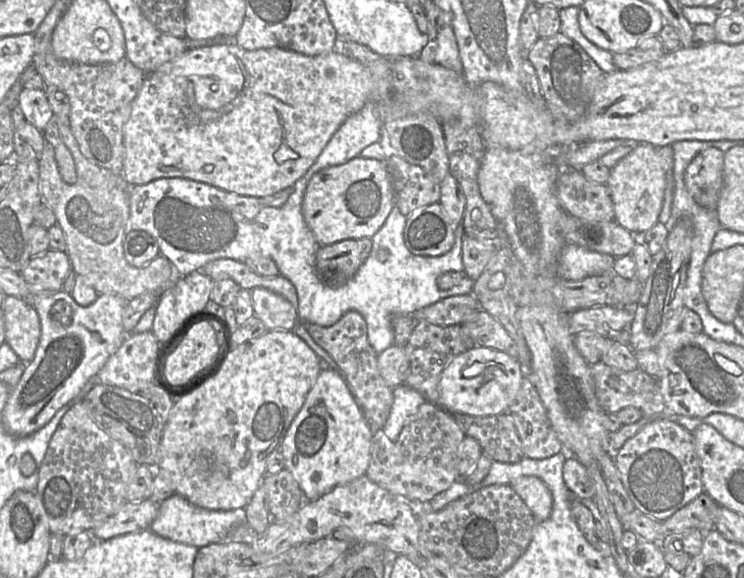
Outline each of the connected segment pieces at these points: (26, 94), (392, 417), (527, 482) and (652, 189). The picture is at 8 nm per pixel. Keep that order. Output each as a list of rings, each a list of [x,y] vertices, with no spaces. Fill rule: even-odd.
[[[23,89],[19,95],[18,105],[23,111],[26,122],[42,132],[54,119],[54,113],[42,89]]]
[[[405,383],[394,387],[393,394],[393,405],[383,431],[391,441],[396,441],[407,419],[418,411],[426,399]]]
[[[523,476],[510,485],[531,510],[537,523],[550,517],[553,498],[550,489],[541,479]]]
[[[639,144],[610,169],[606,183],[614,204],[615,221],[634,235],[641,235],[658,221],[665,192],[665,172],[657,147]]]

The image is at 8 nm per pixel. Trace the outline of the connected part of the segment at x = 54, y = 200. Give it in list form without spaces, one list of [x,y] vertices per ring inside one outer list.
[[[58,122],[58,126],[62,141],[73,157],[77,180],[70,185],[62,179],[55,159],[54,149],[46,142],[38,160],[39,188],[42,203],[53,211],[57,219],[56,225],[59,225],[64,233],[66,252],[71,261],[71,270],[76,275],[83,277],[99,295],[117,295],[127,301],[145,292],[160,292],[166,287],[173,285],[180,276],[175,273],[173,264],[163,255],[158,255],[143,267],[134,267],[127,262],[124,256],[123,242],[124,237],[131,230],[129,228],[130,185],[121,174],[114,174],[110,170],[92,163],[81,153],[78,143],[71,132],[69,122]]]

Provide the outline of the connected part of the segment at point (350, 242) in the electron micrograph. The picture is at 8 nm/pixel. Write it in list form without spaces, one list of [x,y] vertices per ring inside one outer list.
[[[371,238],[346,239],[320,246],[315,257],[319,280],[330,288],[343,286],[356,274],[371,247]]]

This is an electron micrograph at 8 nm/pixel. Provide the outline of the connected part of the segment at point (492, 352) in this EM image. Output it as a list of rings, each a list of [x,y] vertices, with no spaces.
[[[474,346],[454,357],[443,370],[437,405],[451,414],[491,416],[505,413],[524,377],[524,370],[516,357],[493,348]]]

